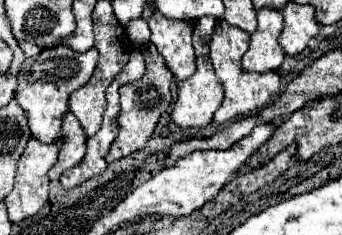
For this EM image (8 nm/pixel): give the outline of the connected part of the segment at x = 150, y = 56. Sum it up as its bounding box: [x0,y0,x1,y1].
[107,44,173,162]

